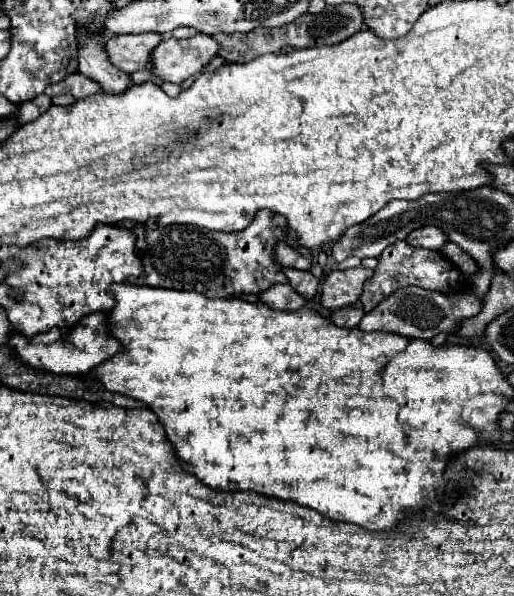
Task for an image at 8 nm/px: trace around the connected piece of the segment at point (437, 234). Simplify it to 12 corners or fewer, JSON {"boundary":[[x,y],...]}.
{"boundary":[[418,227],[406,239],[412,247],[440,251],[448,235],[438,227]]}

